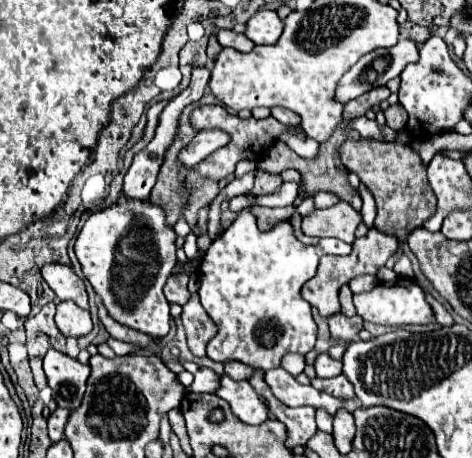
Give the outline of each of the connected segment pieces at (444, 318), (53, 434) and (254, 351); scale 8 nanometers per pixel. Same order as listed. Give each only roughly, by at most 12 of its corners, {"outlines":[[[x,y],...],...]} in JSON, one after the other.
{"outlines":[[[426,294],[438,324],[452,326],[450,312],[432,296]],[[56,408],[48,416],[48,436],[52,442],[64,438],[70,410]],[[252,208],[200,262],[214,362],[278,368],[316,324],[300,288],[352,244],[260,232]]]}

